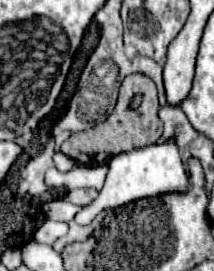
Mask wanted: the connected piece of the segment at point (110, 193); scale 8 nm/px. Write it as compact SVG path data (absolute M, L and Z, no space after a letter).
M167 139L165 143L157 143L149 149L135 149L129 153L121 153L109 159L109 171L105 177L105 185L99 191L99 197L89 206L76 214L78 224L88 225L95 216L107 209L117 209L121 205L145 199L145 197L157 197L161 193L185 193L189 189L189 179L181 165L181 153L175 143L175 139Z

